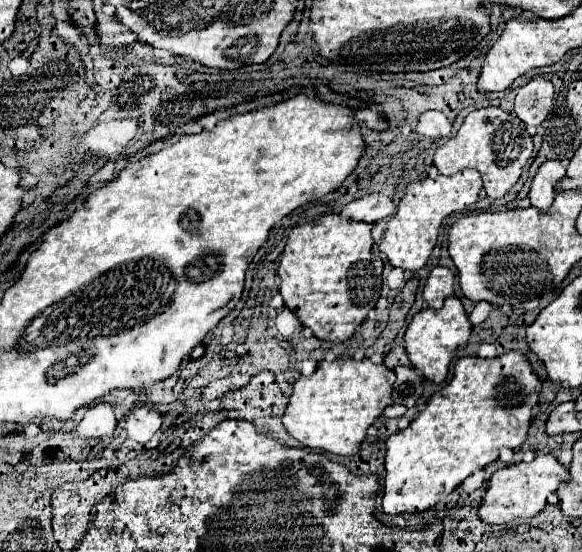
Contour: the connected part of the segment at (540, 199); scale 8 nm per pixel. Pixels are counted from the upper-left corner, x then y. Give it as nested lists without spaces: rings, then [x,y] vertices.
[[[546,160],[534,180],[532,180],[532,186],[530,186],[530,192],[528,192],[528,198],[532,202],[532,206],[540,208],[540,210],[546,210],[552,200],[554,200],[554,184],[566,174],[566,166],[558,160]]]

